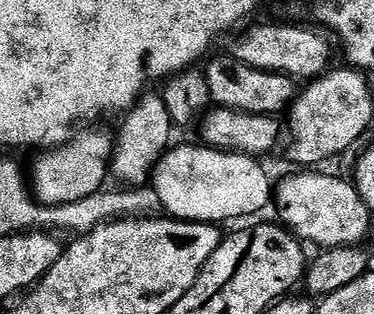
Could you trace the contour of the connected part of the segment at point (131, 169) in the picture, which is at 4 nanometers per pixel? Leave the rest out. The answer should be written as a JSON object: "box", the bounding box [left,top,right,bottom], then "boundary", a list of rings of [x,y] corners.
{"box":[109,91,173,190],"boundary":[[[148,91],[144,93],[127,110],[122,121],[123,126],[119,129],[119,137],[117,133],[117,140],[113,145],[109,173],[112,178],[116,177],[123,184],[120,186],[126,187],[128,190],[141,189],[152,180],[155,164],[173,145],[173,140],[171,141],[173,122],[169,115],[169,107],[165,107],[162,92]]]}

